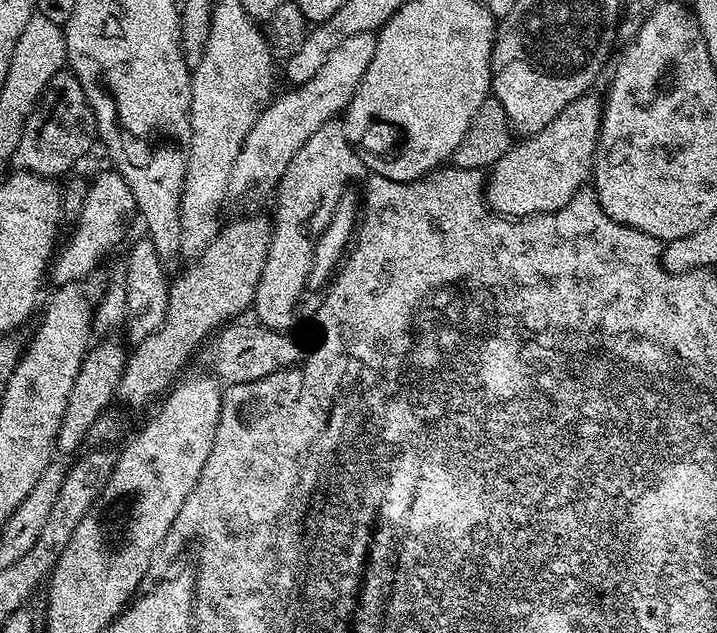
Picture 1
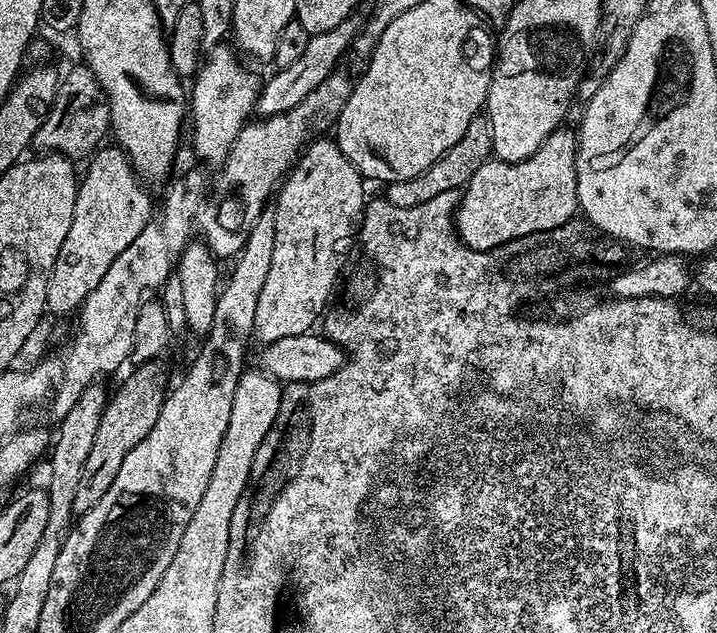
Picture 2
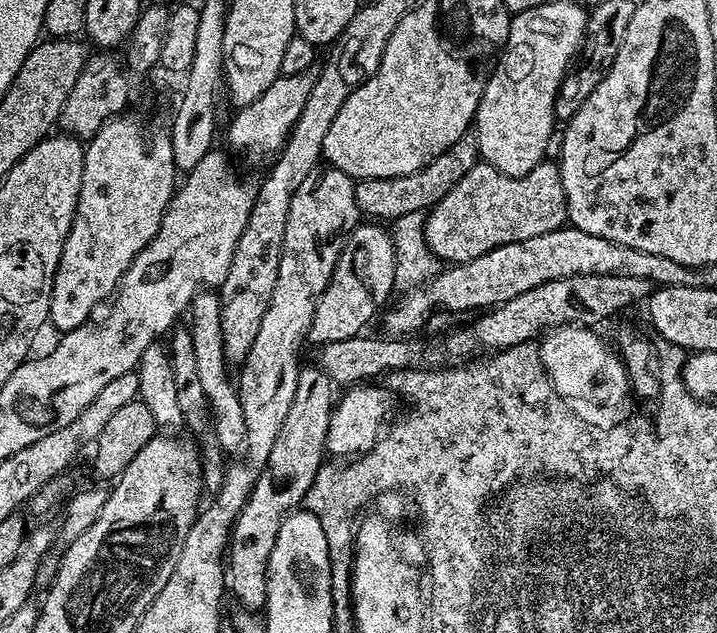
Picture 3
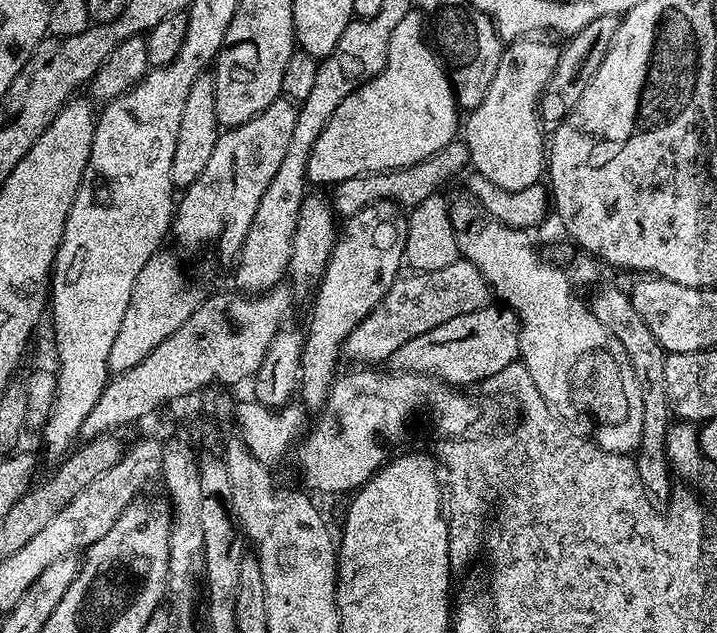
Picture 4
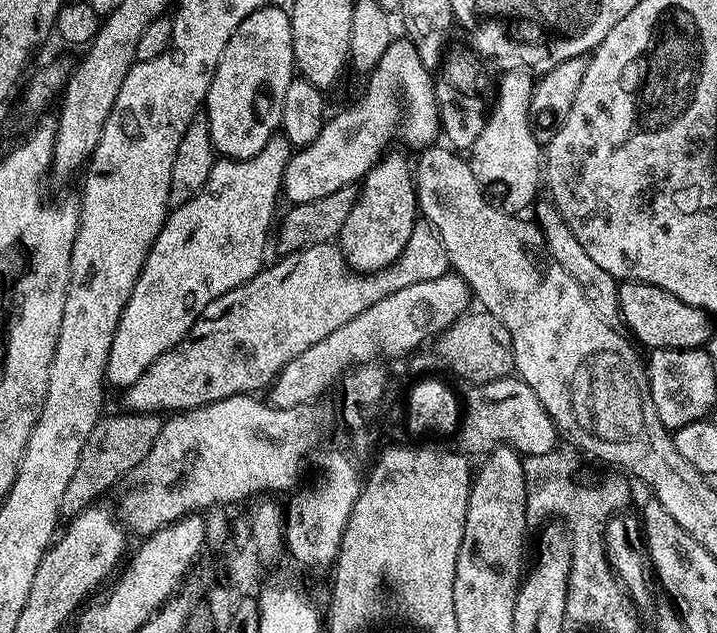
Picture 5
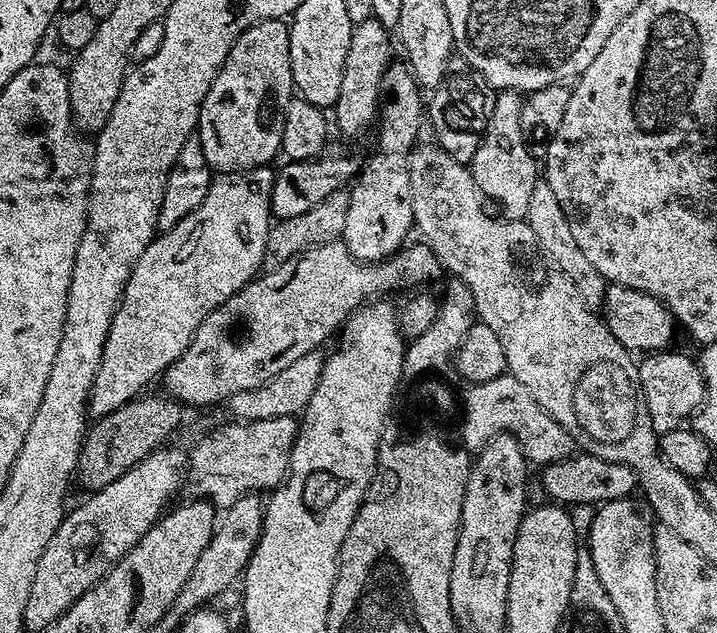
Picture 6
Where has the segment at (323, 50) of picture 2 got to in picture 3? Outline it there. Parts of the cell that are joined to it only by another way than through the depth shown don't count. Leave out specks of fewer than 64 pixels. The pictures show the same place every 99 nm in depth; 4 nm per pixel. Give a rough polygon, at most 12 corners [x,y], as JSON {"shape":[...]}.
{"shape":[[317,69],[280,76],[228,124],[252,164],[279,156]]}

